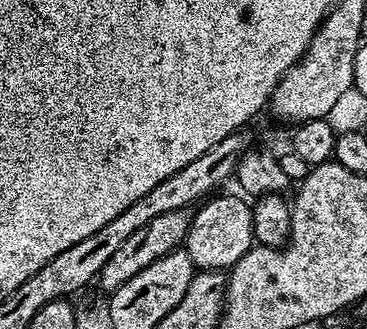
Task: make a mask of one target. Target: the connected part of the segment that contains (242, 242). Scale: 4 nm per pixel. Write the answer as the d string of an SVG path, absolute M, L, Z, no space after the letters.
M220 195L209 196L195 210L189 223L188 236L182 244L190 255L193 266L200 271L227 271L234 263L238 263L238 259L242 259L242 255L246 255L246 251L254 244L252 205L243 196L218 196Z

